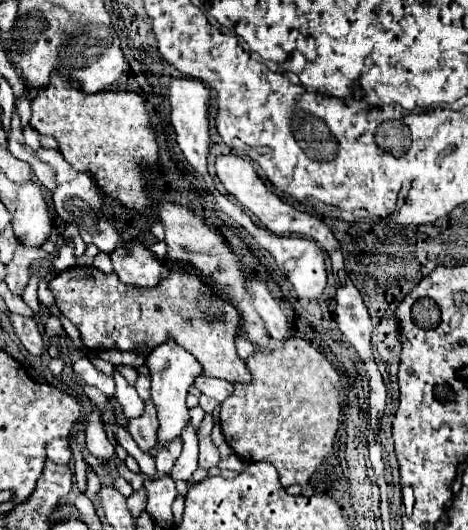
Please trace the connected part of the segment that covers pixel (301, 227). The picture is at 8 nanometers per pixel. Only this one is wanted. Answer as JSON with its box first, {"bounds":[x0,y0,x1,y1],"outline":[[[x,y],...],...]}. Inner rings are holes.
{"bounds":[215,155,344,274],"outline":[[[219,155],[217,163],[215,163],[215,171],[217,171],[219,181],[225,185],[227,193],[233,195],[245,209],[249,209],[269,231],[273,231],[277,235],[305,235],[305,237],[313,239],[319,247],[323,247],[329,253],[333,274],[337,274],[337,271],[334,270],[344,269],[344,255],[341,253],[337,239],[329,231],[329,227],[319,217],[313,217],[309,213],[303,213],[303,211],[283,203],[273,191],[269,191],[265,187],[263,179],[257,175],[257,171],[253,169],[253,165],[247,159],[237,157],[237,155]]]}

